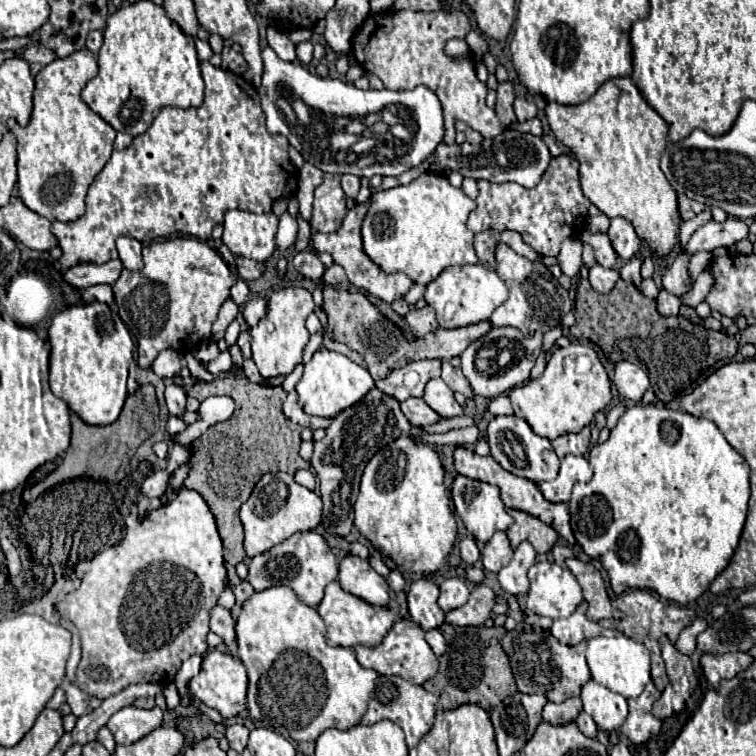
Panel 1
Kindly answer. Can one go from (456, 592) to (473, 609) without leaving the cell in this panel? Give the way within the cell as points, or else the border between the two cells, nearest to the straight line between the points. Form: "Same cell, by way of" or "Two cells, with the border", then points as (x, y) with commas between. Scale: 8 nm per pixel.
Two cells, with the border (445, 613), (450, 612), (450, 610), (455, 610), (456, 608), (460, 608), (460, 606), (466, 604), (468, 598), (470, 597), (472, 588)

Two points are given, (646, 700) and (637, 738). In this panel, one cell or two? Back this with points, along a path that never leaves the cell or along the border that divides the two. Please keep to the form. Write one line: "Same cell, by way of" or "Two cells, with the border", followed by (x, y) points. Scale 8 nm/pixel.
Same cell, by way of (643, 719), (642, 735)

